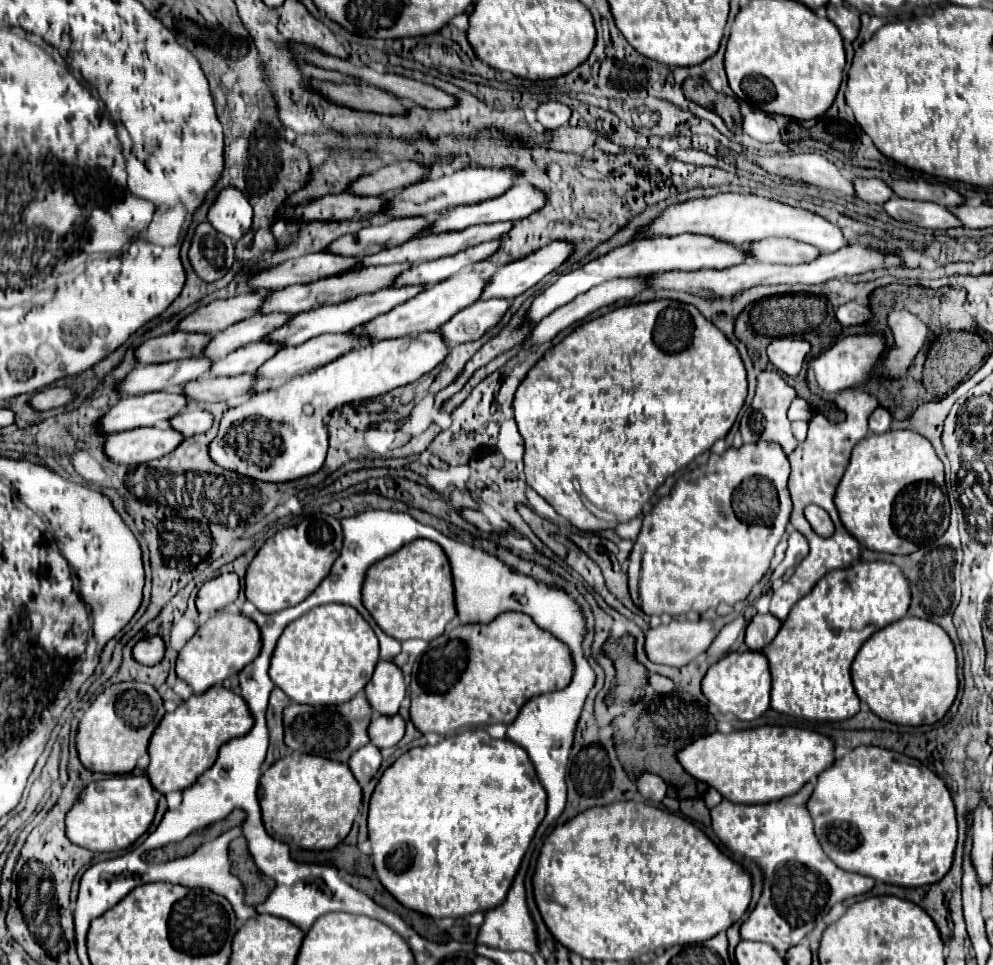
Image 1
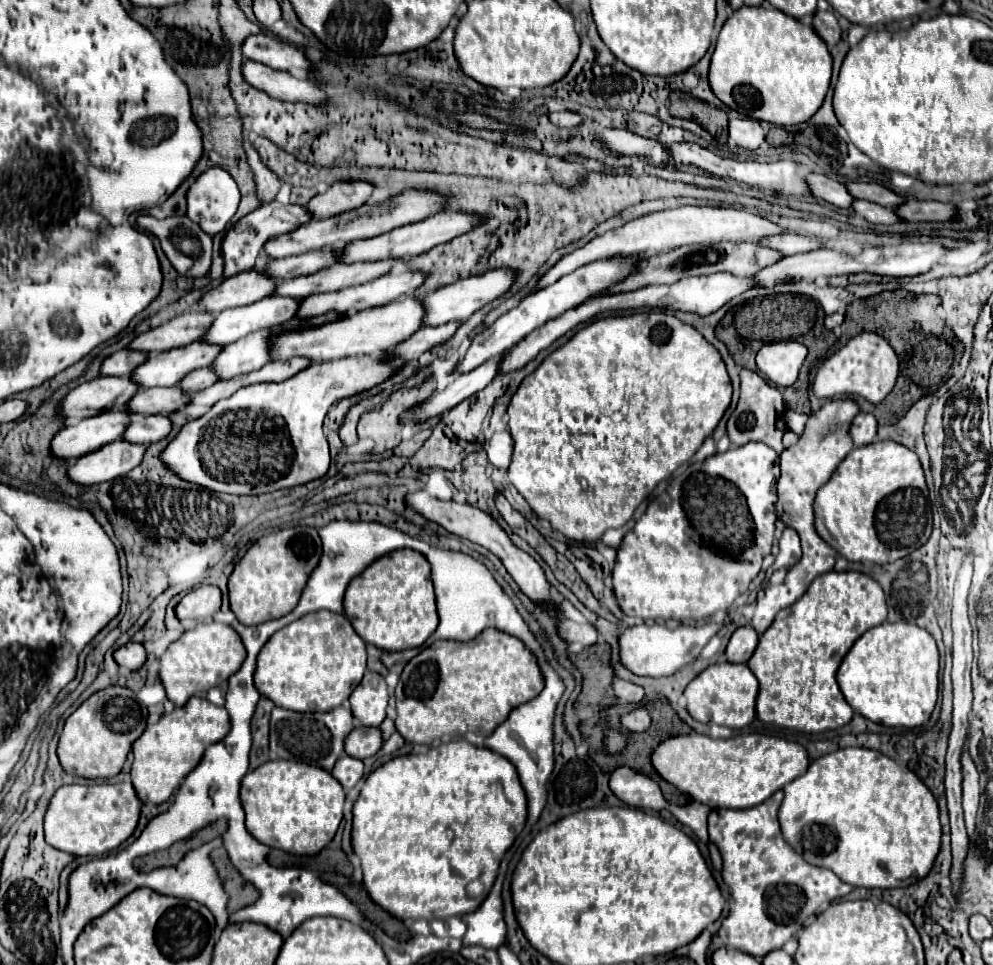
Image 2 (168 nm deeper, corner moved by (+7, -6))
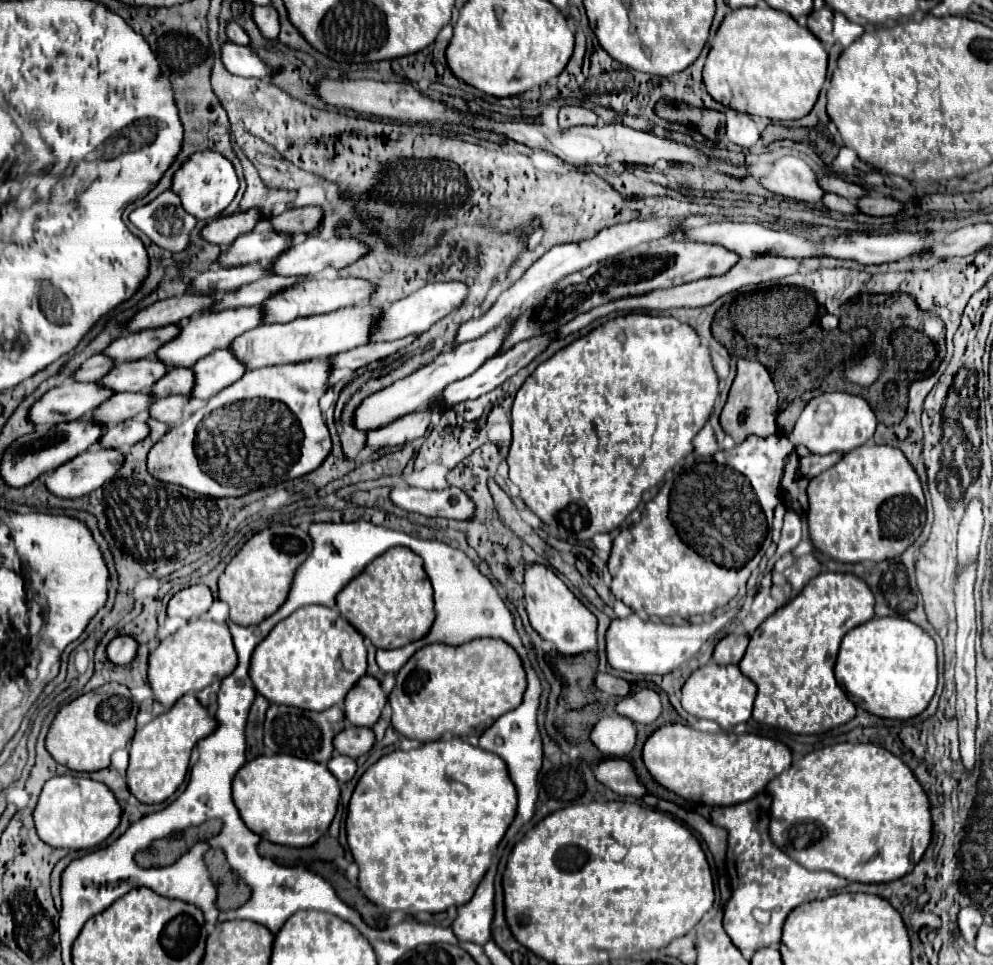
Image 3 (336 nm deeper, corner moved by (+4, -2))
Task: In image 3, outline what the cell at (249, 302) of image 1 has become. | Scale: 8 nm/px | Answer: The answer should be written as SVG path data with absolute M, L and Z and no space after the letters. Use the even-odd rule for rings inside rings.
M176 325L158 327L158 329L146 329L146 331L140 331L140 333L130 333L130 335L114 339L102 351L102 355L114 359L116 363L152 357L158 347L162 347L166 341L174 339L178 333L180 333L180 329Z

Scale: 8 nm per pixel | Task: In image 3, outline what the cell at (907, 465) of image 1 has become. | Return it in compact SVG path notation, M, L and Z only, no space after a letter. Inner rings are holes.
M868 443L846 453L834 467L810 479L806 493L810 541L840 563L892 559L918 539L926 523L920 479L896 447Z

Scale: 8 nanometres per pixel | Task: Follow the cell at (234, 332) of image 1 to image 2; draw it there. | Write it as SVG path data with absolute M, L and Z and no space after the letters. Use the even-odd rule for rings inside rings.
M195 341L179 349L151 353L149 359L131 373L131 377L141 387L173 387L189 371L209 367L219 353L221 347L217 347L215 343Z

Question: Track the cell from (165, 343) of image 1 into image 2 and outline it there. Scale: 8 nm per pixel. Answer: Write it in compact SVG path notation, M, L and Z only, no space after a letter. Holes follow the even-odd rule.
M121 349L113 355L109 355L101 365L101 375L113 375L113 377L125 377L131 375L131 371L137 369L137 365L145 363L149 357L147 351L133 351L133 349Z

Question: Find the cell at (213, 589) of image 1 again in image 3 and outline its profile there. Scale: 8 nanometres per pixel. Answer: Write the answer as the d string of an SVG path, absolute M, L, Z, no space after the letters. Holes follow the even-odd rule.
M192 585L192 587L186 587L182 591L178 591L170 603L168 603L168 617L184 617L184 619L192 619L192 617L198 617L202 613L206 613L212 605L214 597L210 593L210 589L206 585Z

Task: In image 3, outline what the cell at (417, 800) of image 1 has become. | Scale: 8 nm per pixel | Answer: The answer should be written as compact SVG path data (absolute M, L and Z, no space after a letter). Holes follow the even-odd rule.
M458 737L430 741L410 753L394 751L382 757L358 779L348 805L346 835L354 863L360 869L362 893L388 911L440 913L468 903L488 871L498 843L514 821L516 805L516 789L504 761Z

